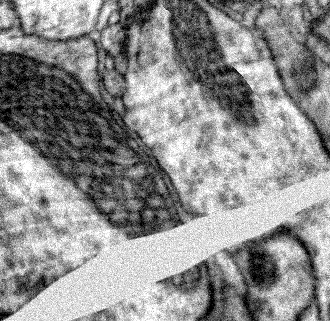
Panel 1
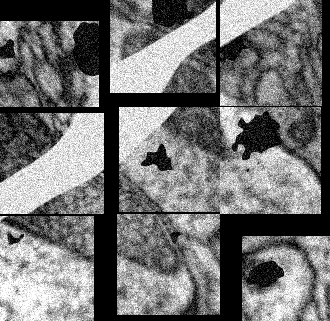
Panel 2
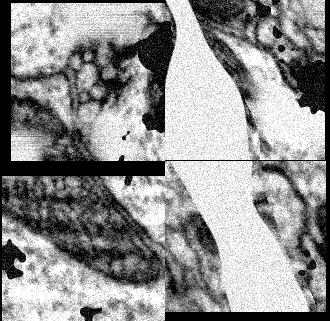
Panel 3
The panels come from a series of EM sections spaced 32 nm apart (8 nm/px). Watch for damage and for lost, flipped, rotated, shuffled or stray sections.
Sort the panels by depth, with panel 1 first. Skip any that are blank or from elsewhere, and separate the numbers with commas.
1, 2, 3

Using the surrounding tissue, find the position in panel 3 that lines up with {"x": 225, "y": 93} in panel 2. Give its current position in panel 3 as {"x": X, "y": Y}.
{"x": 233, "y": 35}

